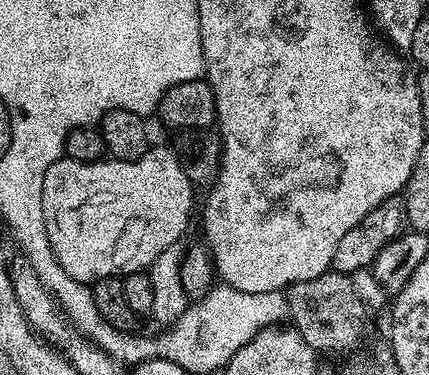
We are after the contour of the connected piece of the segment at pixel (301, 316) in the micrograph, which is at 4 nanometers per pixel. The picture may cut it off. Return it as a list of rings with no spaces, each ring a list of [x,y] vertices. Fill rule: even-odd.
[[[328,271],[317,279],[290,286],[285,296],[290,324],[316,354],[347,353],[358,343],[369,310],[357,291],[353,291],[353,283],[348,274]]]

